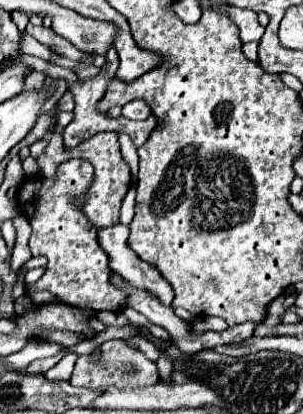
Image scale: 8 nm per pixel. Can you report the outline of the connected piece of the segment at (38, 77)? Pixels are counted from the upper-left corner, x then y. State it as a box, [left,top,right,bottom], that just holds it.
[23,71,46,91]

